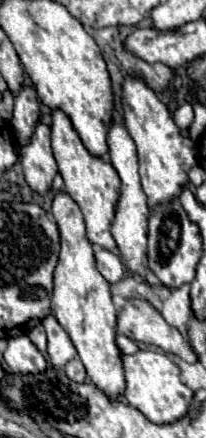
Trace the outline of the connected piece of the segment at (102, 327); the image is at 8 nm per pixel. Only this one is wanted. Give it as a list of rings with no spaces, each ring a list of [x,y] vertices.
[[[57,192],[51,204],[51,214],[59,226],[61,252],[55,268],[55,290],[51,298],[51,308],[57,322],[69,334],[79,358],[87,370],[91,382],[107,392],[111,398],[123,396],[125,378],[119,358],[119,348],[115,344],[115,320],[117,310],[111,302],[109,282],[97,272],[93,246],[85,234],[85,222],[79,206],[67,192]]]

